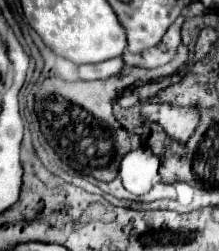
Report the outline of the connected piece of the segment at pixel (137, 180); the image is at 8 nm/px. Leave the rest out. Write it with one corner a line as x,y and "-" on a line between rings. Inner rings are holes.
138,147
122,159
120,179
130,193
140,195
138,189
148,193
154,187
154,183
160,179
158,167
160,159
148,147

